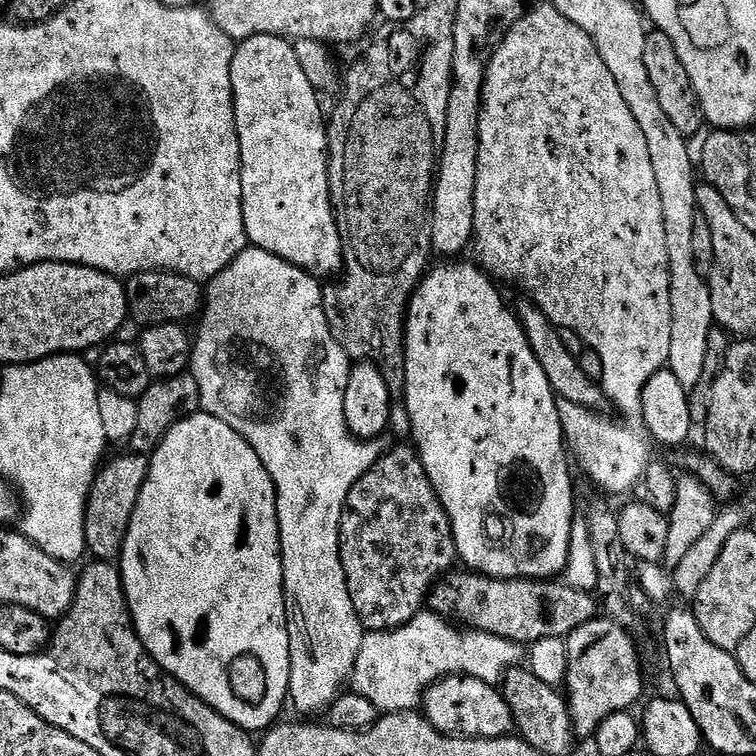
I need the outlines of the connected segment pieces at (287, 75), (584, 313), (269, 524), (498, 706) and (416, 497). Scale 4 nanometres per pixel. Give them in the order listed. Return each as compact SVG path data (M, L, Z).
M255 36L249 40L239 41L235 45L236 53L230 66L230 82L232 83L232 101L234 102L234 114L236 115L236 129L240 139L240 185L242 186L242 210L244 211L244 225L248 235L248 243L251 247L261 248L286 262L293 264L295 268L301 268L303 272L317 278L335 277L344 271L344 251L342 250L342 238L338 234L336 215L332 212L332 199L330 198L330 178L328 177L328 130L326 127L326 112L320 109L318 90L306 78L306 70L298 62L298 54L293 41L284 40L281 36Z
M551 3L541 8L525 11L523 18L504 35L504 40L492 55L488 63L484 89L480 92L480 153L478 154L478 182L474 190L474 252L480 255L479 263L485 272L497 281L509 280L521 288L523 295L550 318L557 329L574 330L582 338L585 349L594 351L602 358L604 379L602 387L605 397L620 411L624 424L611 424L603 420L600 414L580 414L577 420L562 419L562 430L566 447L580 468L604 492L613 492L620 496L623 492L631 493L638 486L646 466L653 463L653 441L644 427L642 414L642 390L654 374L658 374L667 365L670 358L670 258L666 258L666 222L662 222L662 198L658 195L658 181L654 178L654 165L650 162L650 153L646 146L646 134L638 127L630 106L622 99L618 82L610 74L598 46L582 30L574 26L566 14L559 12Z
M203 410L180 420L168 431L166 438L162 438L148 461L148 477L138 494L134 518L130 518L130 526L126 530L126 542L118 557L118 567L128 599L128 612L132 616L132 627L136 629L142 646L167 675L189 688L202 702L222 714L222 718L234 722L249 734L263 733L281 719L280 711L283 710L284 704L286 708L286 701L289 699L290 634L288 611L284 601L284 567L280 557L276 487L270 474L266 474L266 466L262 466L262 458L254 454L250 442L246 442L242 434Z
M446 676L431 684L424 693L422 714L431 724L448 736L484 736L498 738L513 731L512 711L499 687L469 676Z
M411 443L400 444L397 448L389 447L379 462L372 467L350 490L346 498L346 506L342 510L342 522L340 523L340 557L342 558L342 570L346 574L346 586L350 590L350 602L354 602L354 610L358 614L361 624L368 632L388 632L392 628L401 628L408 624L425 607L428 593L432 591L432 585L445 574L453 571L457 563L456 543L452 533L452 523L426 474L426 466L422 466L420 453L416 451Z

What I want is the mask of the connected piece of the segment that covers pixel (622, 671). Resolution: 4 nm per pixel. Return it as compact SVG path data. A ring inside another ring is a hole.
M597 618L586 622L586 626L578 626L566 637L568 645L568 679L566 681L566 699L572 727L575 735L595 737L598 726L610 718L610 714L618 714L635 709L640 695L644 692L644 672L640 669L640 656L636 653L636 644L632 641L633 633L623 628L611 618Z

